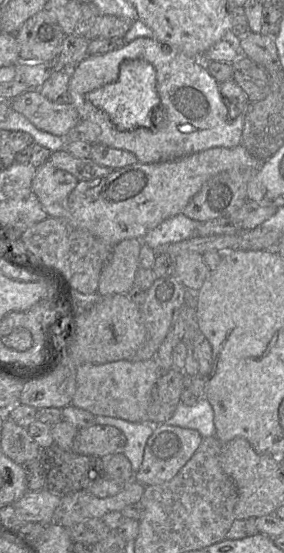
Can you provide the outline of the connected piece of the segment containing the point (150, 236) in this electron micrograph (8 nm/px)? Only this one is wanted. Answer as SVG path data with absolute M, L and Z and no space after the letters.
M180 212L161 222L149 231L141 241L156 251L162 251L169 244L197 236L200 223Z

